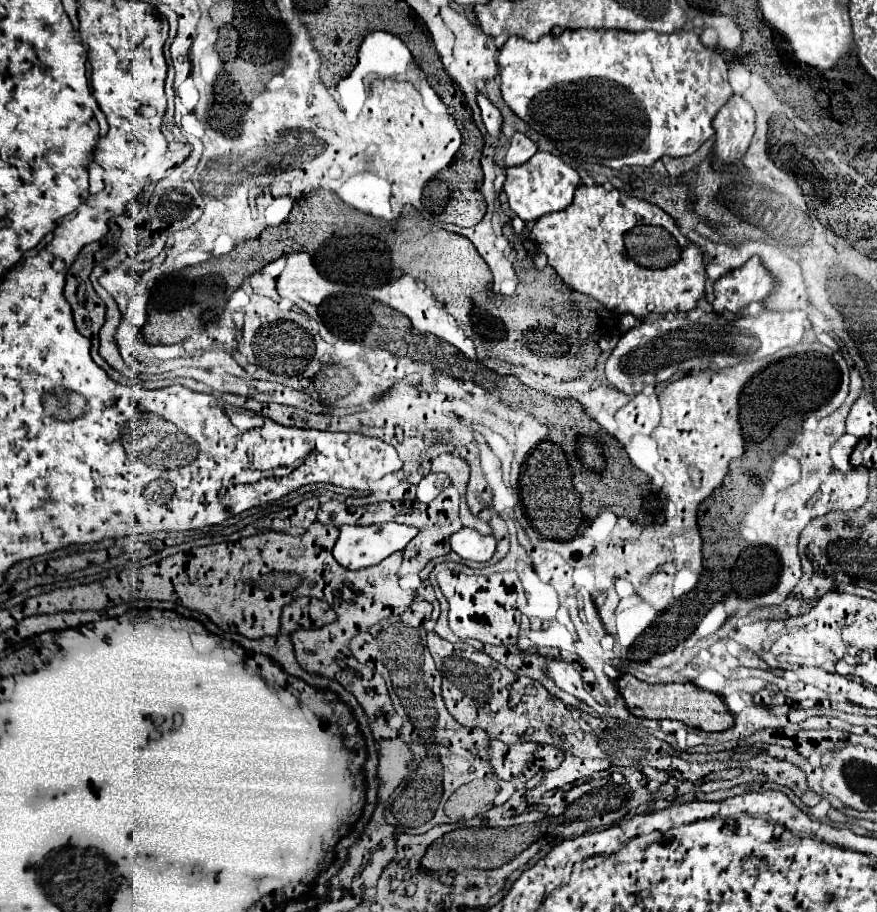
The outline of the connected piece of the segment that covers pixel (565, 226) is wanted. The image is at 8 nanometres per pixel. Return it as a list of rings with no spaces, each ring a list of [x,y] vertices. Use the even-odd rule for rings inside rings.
[[[582,185],[574,193],[574,201],[570,207],[566,207],[558,215],[544,215],[536,221],[536,225],[530,231],[530,239],[538,243],[538,251],[542,251],[548,257],[548,263],[558,271],[562,281],[580,293],[586,293],[588,297],[594,297],[600,301],[604,307],[616,311],[616,313],[630,313],[638,319],[646,317],[648,313],[676,313],[676,311],[690,311],[694,309],[696,301],[704,295],[704,281],[706,281],[706,271],[704,271],[704,261],[702,253],[696,245],[692,245],[684,235],[680,235],[676,223],[656,205],[650,205],[646,201],[640,201],[636,197],[628,197],[620,191],[606,193],[598,185]],[[648,221],[662,221],[662,227],[668,229],[672,235],[676,235],[678,245],[682,245],[682,261],[678,265],[672,265],[670,269],[646,269],[634,263],[626,251],[624,251],[624,231],[632,229],[634,225],[648,225]]]

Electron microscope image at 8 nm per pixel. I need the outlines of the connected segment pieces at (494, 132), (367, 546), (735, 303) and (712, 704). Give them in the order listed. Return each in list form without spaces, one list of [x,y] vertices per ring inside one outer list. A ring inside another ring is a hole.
[[[478,93],[478,107],[480,107],[480,111],[482,111],[482,121],[484,121],[486,129],[488,129],[488,133],[490,133],[494,139],[498,139],[498,137],[502,135],[502,123],[504,123],[502,113],[500,113],[498,107],[494,107],[494,105],[490,103],[490,99],[484,97],[482,93]]]
[[[378,523],[378,525],[366,525],[366,527],[344,525],[340,527],[340,537],[334,545],[334,559],[348,569],[364,569],[364,567],[380,563],[390,553],[404,549],[408,541],[412,541],[416,535],[418,535],[418,529],[400,525],[400,523]]]
[[[752,257],[744,267],[730,271],[714,283],[714,301],[710,303],[716,313],[728,309],[740,313],[748,303],[762,301],[772,289],[772,277],[762,267],[758,257]]]
[[[624,673],[616,679],[616,687],[620,697],[624,699],[628,711],[636,717],[644,719],[678,719],[688,727],[696,727],[702,731],[724,731],[734,725],[730,711],[724,707],[722,699],[710,691],[698,689],[692,683],[664,683],[664,685],[650,685],[636,679],[630,673]]]

